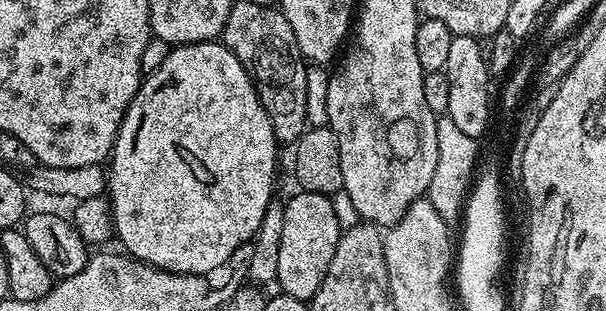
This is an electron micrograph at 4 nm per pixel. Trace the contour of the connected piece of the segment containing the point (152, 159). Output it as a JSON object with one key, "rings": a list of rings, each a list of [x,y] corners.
{"rings":[[[222,42],[180,44],[172,47],[165,62],[161,62],[157,70],[146,73],[133,102],[127,107],[123,125],[117,130],[115,144],[111,147],[109,167],[106,169],[106,191],[109,193],[113,210],[115,236],[123,243],[122,251],[144,264],[152,264],[155,268],[163,268],[167,272],[205,274],[205,270],[221,266],[221,262],[225,262],[225,258],[229,258],[233,250],[254,241],[261,226],[261,218],[265,218],[265,210],[273,203],[271,187],[275,184],[275,148],[277,149],[277,141],[273,126],[269,122],[269,114],[265,114],[265,106],[261,106],[257,98],[257,90],[245,66],[241,66],[241,62]]]}

